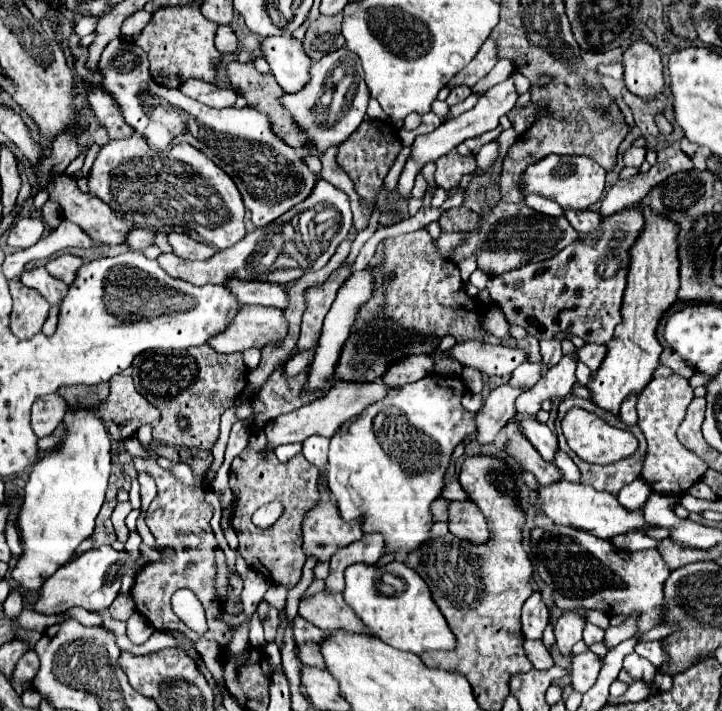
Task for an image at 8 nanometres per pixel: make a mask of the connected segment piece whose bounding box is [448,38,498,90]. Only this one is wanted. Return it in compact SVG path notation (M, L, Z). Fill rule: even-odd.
M486 40L484 42L484 46L480 48L480 52L478 52L478 56L462 70L462 72L458 72L452 80L450 80L450 84L448 84L448 88L452 90L452 88L456 88L456 86L474 86L478 80L482 80L494 66L496 66L496 62L498 62L498 52L496 52L496 46L494 46L494 40Z

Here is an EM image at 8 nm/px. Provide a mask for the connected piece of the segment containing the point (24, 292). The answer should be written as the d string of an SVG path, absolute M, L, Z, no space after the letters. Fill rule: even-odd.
M20 280L10 282L10 292L14 300L12 308L12 334L18 338L30 340L38 334L48 318L50 304L32 288L26 288Z

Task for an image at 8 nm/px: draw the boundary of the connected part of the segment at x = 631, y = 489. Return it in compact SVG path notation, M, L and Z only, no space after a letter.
M642 478L634 480L634 484L628 484L620 494L618 494L618 502L626 508L626 510L638 510L642 508L646 496L650 496L650 488L648 484L644 484Z

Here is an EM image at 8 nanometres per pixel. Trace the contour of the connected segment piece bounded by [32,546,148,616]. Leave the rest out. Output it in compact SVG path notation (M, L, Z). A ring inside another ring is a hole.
M100 546L100 548L88 550L82 556L78 556L76 560L72 560L70 564L58 568L58 572L54 572L54 576L50 576L46 580L46 584L42 584L38 600L34 602L32 610L48 614L48 616L66 612L66 610L70 610L74 606L82 606L82 608L86 608L90 612L106 610L114 602L114 598L120 594L122 576L128 570L138 572L144 564L148 564L146 556L140 556L138 560L134 560L130 554L116 552L110 546Z

